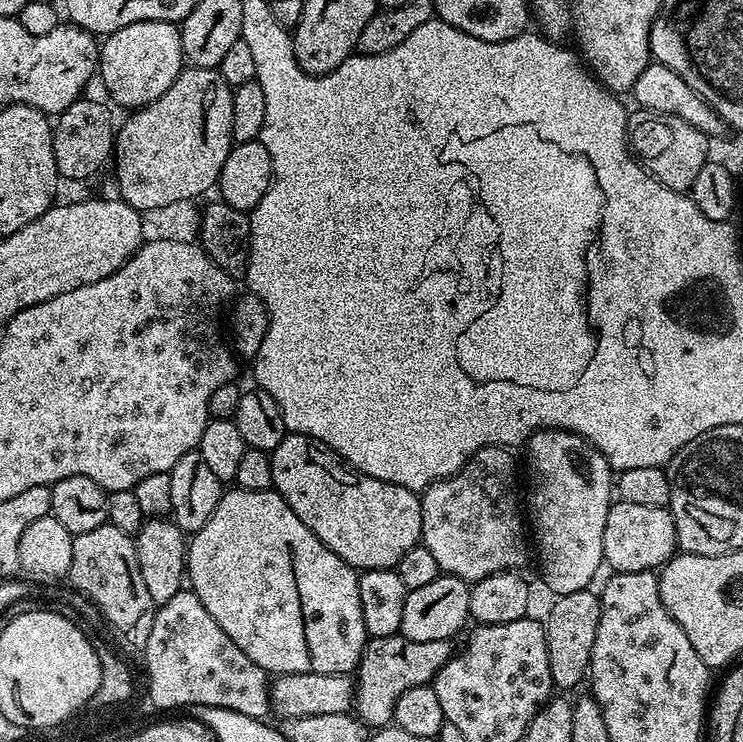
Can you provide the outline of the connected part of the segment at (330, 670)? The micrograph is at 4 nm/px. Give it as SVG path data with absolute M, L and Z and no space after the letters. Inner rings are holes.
M233 487L220 497L214 514L202 530L191 533L186 544L186 580L191 591L210 610L210 618L234 638L241 648L269 674L345 674L360 662L369 634L362 622L357 569L351 568L286 506L275 490L255 492Z

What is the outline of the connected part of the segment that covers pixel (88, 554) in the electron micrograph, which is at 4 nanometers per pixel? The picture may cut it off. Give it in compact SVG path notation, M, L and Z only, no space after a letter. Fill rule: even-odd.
M113 524L98 526L87 534L72 537L72 557L67 579L79 595L87 598L108 619L116 636L128 648L142 650L150 638L158 605L152 601L138 570L136 541L129 533L118 530Z

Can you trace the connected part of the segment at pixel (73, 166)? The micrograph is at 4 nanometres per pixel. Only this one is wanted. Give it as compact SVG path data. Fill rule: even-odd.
M81 98L66 106L66 110L55 117L52 130L54 162L58 174L65 181L88 180L107 160L109 163L113 159L114 124L112 128L112 116L108 113L109 105L105 104Z

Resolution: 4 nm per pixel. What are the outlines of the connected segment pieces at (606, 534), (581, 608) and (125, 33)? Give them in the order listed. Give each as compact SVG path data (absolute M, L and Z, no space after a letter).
M617 499L608 508L606 530L602 530L604 564L618 572L651 572L659 570L677 555L676 527L667 507L638 506Z
M583 588L574 594L555 597L551 601L552 609L548 612L548 620L544 624L546 634L546 650L550 654L550 678L557 689L576 688L580 679L587 677L592 663L592 651L594 650L594 634L598 634L598 622L600 621L600 597L595 591Z
M139 20L130 26L122 26L122 30L109 32L103 37L98 48L98 80L104 83L105 90L112 95L111 103L121 104L127 110L139 110L166 94L166 90L170 90L174 78L178 78L185 64L180 29L167 20Z

